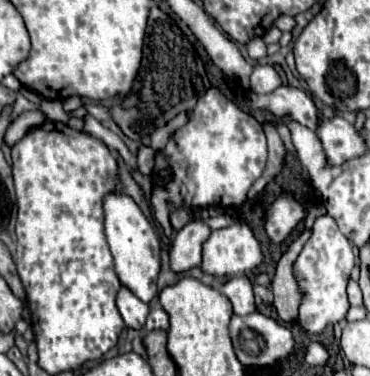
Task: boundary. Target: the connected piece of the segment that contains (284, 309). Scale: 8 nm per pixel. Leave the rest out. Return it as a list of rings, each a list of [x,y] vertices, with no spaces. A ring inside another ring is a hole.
[[[305,229],[297,239],[293,239],[293,243],[287,247],[287,251],[283,253],[283,257],[277,263],[277,271],[273,277],[273,295],[275,295],[275,309],[277,309],[277,315],[281,317],[281,321],[297,319],[297,307],[299,307],[301,293],[293,279],[291,265],[293,265],[295,257],[299,255],[303,243],[309,239],[309,235],[311,235],[311,231]]]

